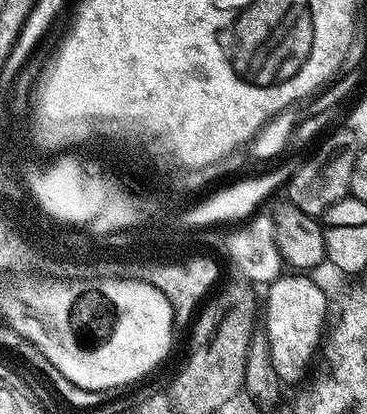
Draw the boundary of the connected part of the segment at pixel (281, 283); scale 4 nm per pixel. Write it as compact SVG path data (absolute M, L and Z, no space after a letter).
M288 272L267 287L268 299L262 302L262 327L268 334L269 354L281 383L296 382L308 374L323 332L323 318L330 298L312 279L300 272Z

